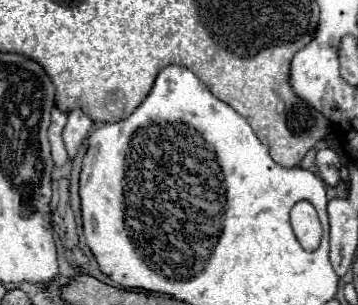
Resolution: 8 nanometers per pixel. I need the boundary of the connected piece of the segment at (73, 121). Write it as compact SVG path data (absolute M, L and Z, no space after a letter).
M73 109L69 113L69 121L67 121L65 131L63 131L63 141L67 147L69 159L73 159L77 155L81 143L87 139L87 135L91 131L91 125L93 125L93 121L81 109Z

